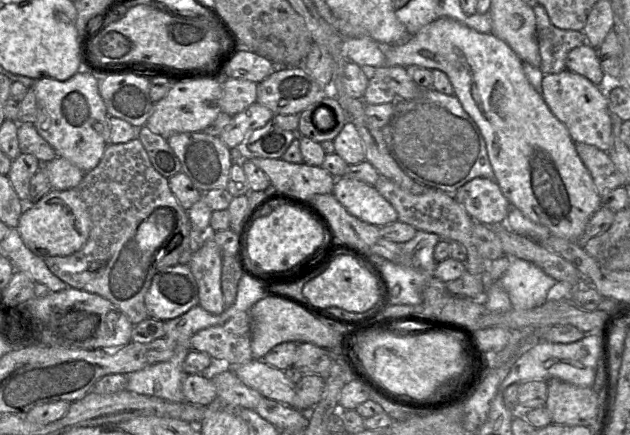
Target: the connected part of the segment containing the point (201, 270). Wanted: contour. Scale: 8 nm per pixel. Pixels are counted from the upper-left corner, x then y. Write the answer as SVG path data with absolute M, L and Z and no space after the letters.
M207 232L207 240L198 251L192 254L188 266L197 282L198 305L211 314L219 315L225 311L221 286L222 253L212 237L213 233L215 232Z

